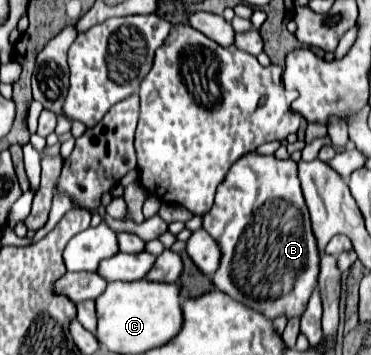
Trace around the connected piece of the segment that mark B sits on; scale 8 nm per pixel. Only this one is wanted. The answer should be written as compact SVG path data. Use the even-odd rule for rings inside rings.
M250 152L232 164L216 190L214 206L202 214L202 228L220 246L220 268L212 274L214 288L270 320L278 316L286 316L288 320L302 316L308 298L318 284L320 254L310 228L308 208L304 208L297 169L297 163L291 159L278 160L274 156L260 156Z

